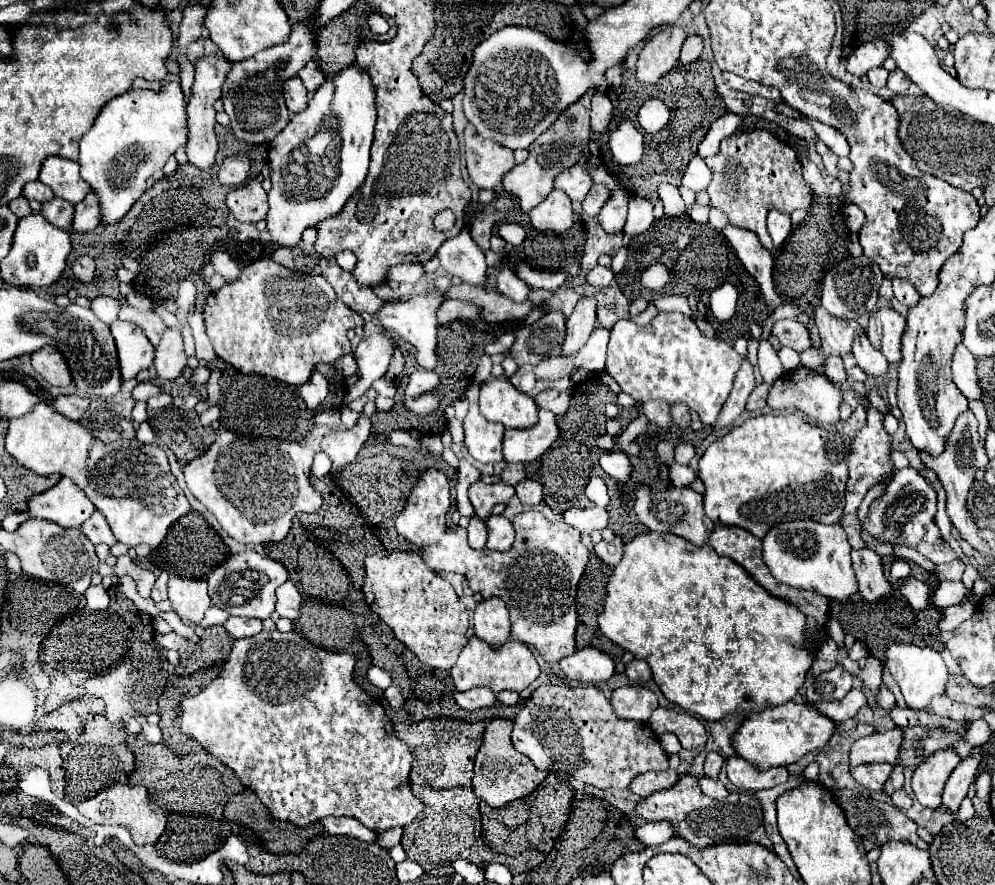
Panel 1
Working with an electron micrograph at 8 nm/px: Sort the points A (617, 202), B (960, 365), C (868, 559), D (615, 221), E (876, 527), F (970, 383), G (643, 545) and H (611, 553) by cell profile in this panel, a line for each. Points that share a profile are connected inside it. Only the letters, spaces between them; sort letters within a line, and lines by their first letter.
A D
B F
C
E
G
H

